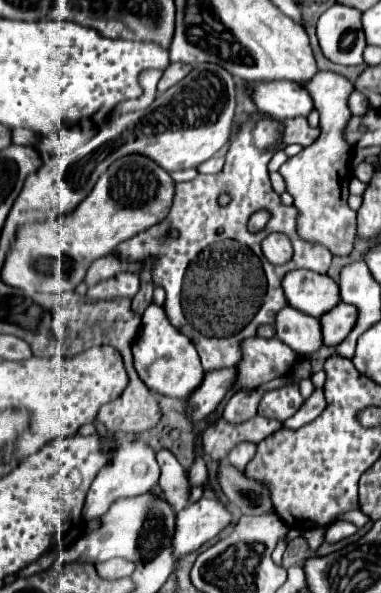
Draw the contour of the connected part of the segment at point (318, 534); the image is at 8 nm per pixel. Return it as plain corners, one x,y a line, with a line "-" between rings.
314,528
314,530
310,530
310,532
304,532
304,538
308,540
312,552
316,552
318,546
322,544
322,540
324,540
324,532
322,532
322,530
324,530
324,528

